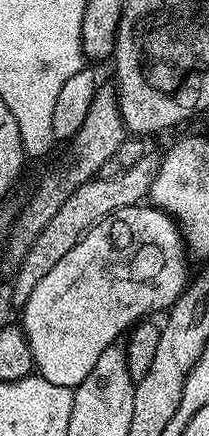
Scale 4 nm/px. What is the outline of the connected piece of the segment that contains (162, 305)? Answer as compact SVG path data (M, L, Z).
M113 217L84 234L78 245L38 281L34 293L23 300L24 323L22 330L28 340L28 348L38 375L53 385L74 389L86 381L86 373L94 369L94 361L102 349L113 346L116 339L145 317L152 317L155 311L167 312L174 305L190 282L188 259L184 256L185 240L182 232L171 219L161 218L160 227L152 219L136 219L127 223L124 217Z

